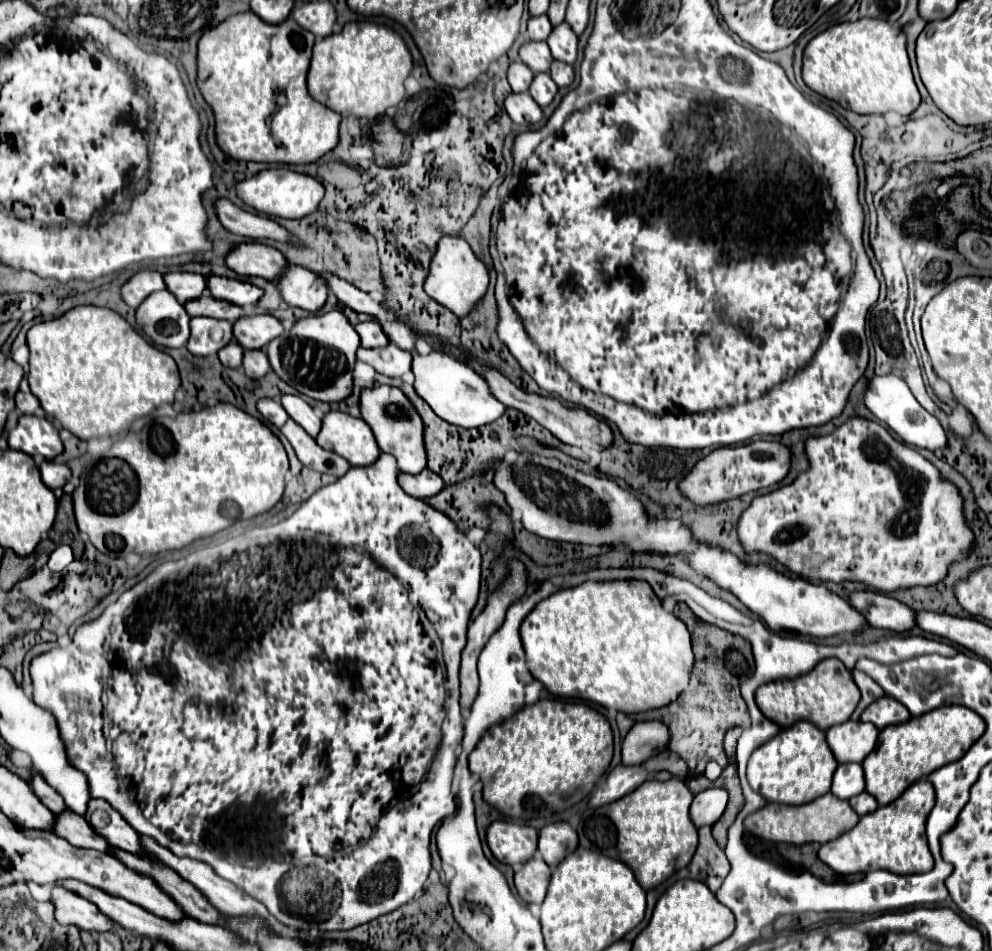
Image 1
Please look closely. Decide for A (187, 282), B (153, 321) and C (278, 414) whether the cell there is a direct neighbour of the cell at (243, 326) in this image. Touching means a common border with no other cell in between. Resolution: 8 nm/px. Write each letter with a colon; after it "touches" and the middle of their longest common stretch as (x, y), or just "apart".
A: apart
B: apart
C: apart

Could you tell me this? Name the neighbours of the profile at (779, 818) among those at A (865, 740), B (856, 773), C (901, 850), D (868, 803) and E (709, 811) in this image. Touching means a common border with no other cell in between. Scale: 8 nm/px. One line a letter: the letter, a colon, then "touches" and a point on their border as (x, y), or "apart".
A: apart
B: touches (838, 797)
C: touches (842, 833)
D: touches (853, 809)
E: apart

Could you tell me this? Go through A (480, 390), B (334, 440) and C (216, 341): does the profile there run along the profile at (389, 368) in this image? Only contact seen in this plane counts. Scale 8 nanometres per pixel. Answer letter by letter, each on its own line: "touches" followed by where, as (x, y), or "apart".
A: touches (411, 361)
B: apart
C: apart

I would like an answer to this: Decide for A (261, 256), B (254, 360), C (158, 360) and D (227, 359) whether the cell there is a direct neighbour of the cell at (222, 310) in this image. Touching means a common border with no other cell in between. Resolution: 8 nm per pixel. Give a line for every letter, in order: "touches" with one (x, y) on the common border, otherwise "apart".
A: apart
B: apart
C: apart
D: apart

